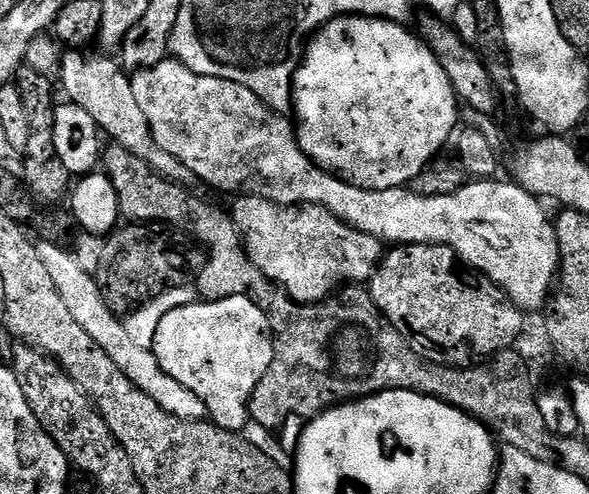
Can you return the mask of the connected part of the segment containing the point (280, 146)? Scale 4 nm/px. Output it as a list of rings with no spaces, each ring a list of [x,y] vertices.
[[[168,56],[165,61],[154,66],[152,70],[138,71],[138,73],[132,77],[131,83],[133,84],[133,92],[137,95],[137,101],[141,103],[141,109],[143,109],[145,116],[149,119],[149,126],[153,132],[153,136],[157,140],[157,144],[161,148],[165,148],[165,152],[169,152],[169,156],[181,160],[181,164],[185,164],[185,168],[189,168],[193,171],[196,179],[198,179],[200,183],[202,181],[208,182],[209,185],[216,186],[219,190],[228,190],[231,196],[254,196],[264,198],[270,202],[276,202],[282,206],[323,206],[329,212],[333,212],[342,222],[347,222],[350,226],[356,226],[357,229],[387,244],[448,246],[455,250],[455,254],[458,256],[460,262],[466,264],[470,269],[479,271],[479,273],[484,274],[486,278],[498,284],[499,287],[515,301],[515,305],[518,306],[520,310],[524,312],[530,312],[530,310],[542,311],[544,307],[546,307],[549,301],[549,295],[552,293],[553,287],[557,282],[559,272],[559,245],[557,244],[557,236],[555,235],[555,227],[552,219],[550,217],[547,219],[547,214],[543,211],[544,203],[536,198],[535,195],[529,193],[524,186],[518,185],[511,180],[508,180],[508,182],[499,182],[500,180],[471,180],[468,181],[467,185],[462,186],[460,190],[453,192],[449,196],[421,196],[410,188],[400,188],[398,190],[363,190],[359,186],[354,186],[351,182],[344,182],[343,179],[337,177],[335,174],[331,174],[327,170],[322,170],[321,167],[316,166],[312,158],[305,156],[292,119],[278,114],[276,110],[270,110],[252,90],[245,88],[241,84],[237,84],[233,80],[221,80],[217,76],[203,76],[197,71],[192,70],[190,66],[187,66],[186,63],[180,61],[178,58]]]

